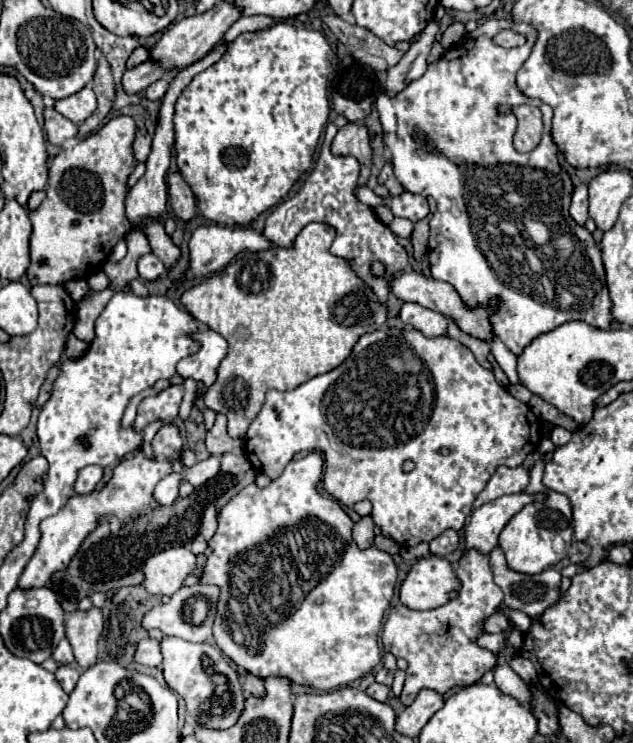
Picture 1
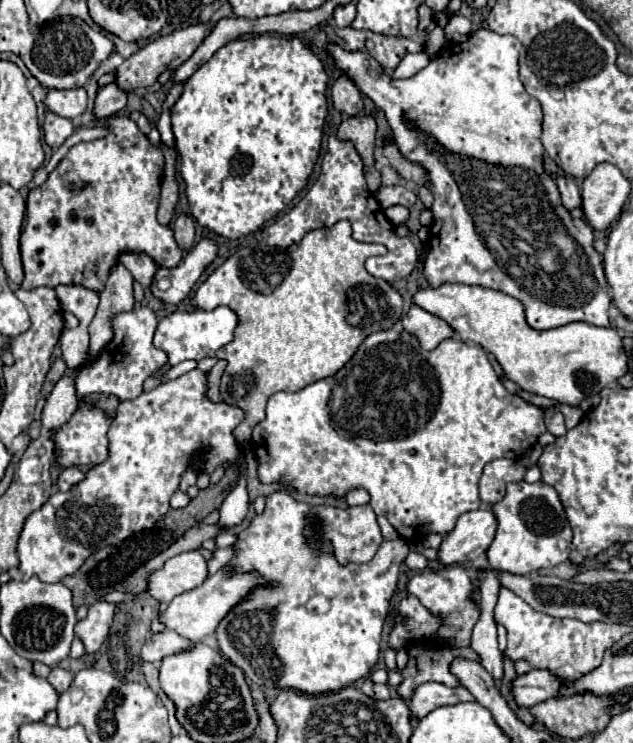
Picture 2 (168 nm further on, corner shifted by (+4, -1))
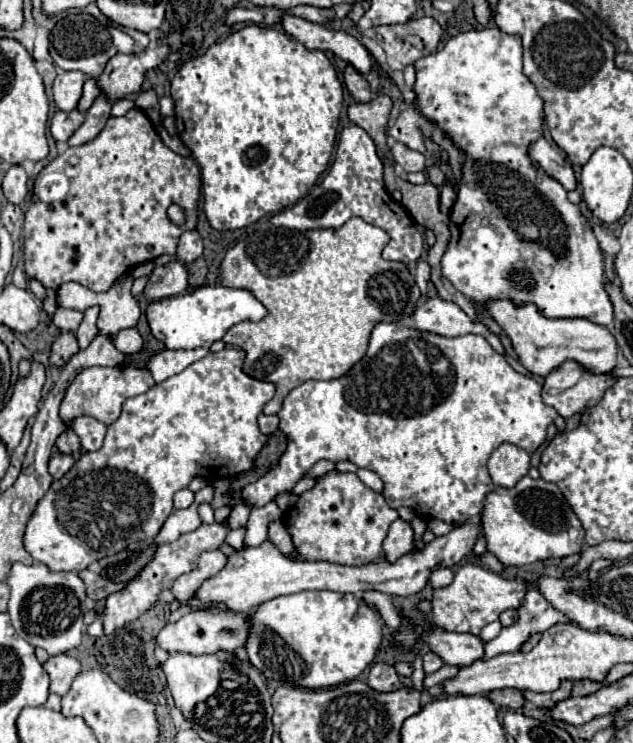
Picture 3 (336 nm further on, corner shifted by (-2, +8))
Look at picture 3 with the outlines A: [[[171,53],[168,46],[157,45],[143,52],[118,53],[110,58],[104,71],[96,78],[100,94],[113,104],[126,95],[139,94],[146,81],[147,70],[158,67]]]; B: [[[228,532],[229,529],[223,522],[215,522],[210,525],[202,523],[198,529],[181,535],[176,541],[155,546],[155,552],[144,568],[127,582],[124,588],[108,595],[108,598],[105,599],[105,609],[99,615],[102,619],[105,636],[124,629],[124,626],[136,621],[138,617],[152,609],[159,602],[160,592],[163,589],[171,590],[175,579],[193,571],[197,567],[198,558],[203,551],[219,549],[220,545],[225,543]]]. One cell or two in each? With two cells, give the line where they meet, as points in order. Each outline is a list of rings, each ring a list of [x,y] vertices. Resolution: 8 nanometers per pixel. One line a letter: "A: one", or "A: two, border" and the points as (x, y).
A: one
B: one

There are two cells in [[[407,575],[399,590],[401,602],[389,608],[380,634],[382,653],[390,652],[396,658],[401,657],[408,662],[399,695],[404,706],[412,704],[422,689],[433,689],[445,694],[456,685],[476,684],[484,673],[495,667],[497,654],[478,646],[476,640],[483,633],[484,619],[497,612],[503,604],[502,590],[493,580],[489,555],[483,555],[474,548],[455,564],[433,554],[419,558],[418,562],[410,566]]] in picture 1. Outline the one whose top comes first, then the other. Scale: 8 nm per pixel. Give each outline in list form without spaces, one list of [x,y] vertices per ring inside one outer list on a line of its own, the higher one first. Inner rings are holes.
[[[470,549],[454,564],[462,588],[455,599],[429,610],[415,610],[402,602],[389,608],[381,628],[382,653],[390,652],[408,662],[399,699],[409,706],[422,689],[447,693],[456,685],[472,685],[495,667],[497,654],[478,646],[476,640],[483,633],[483,623],[503,604],[503,594],[496,586],[490,568],[489,555]]]
[[[433,554],[419,558],[410,566],[407,575],[400,587],[399,597],[406,607],[415,610],[440,607],[455,599],[462,588],[454,564]]]

